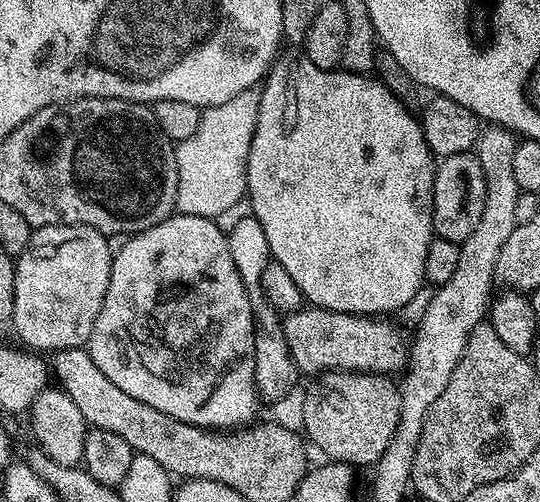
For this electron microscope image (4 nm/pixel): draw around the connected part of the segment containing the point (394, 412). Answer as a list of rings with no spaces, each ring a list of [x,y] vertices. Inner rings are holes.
[[[325,371],[312,378],[304,390],[304,423],[302,434],[309,440],[310,446],[324,451],[328,460],[337,463],[350,463],[356,469],[374,468],[375,463],[389,449],[393,433],[397,433],[397,421],[401,421],[401,397],[398,386],[385,375],[365,375],[361,371]]]

